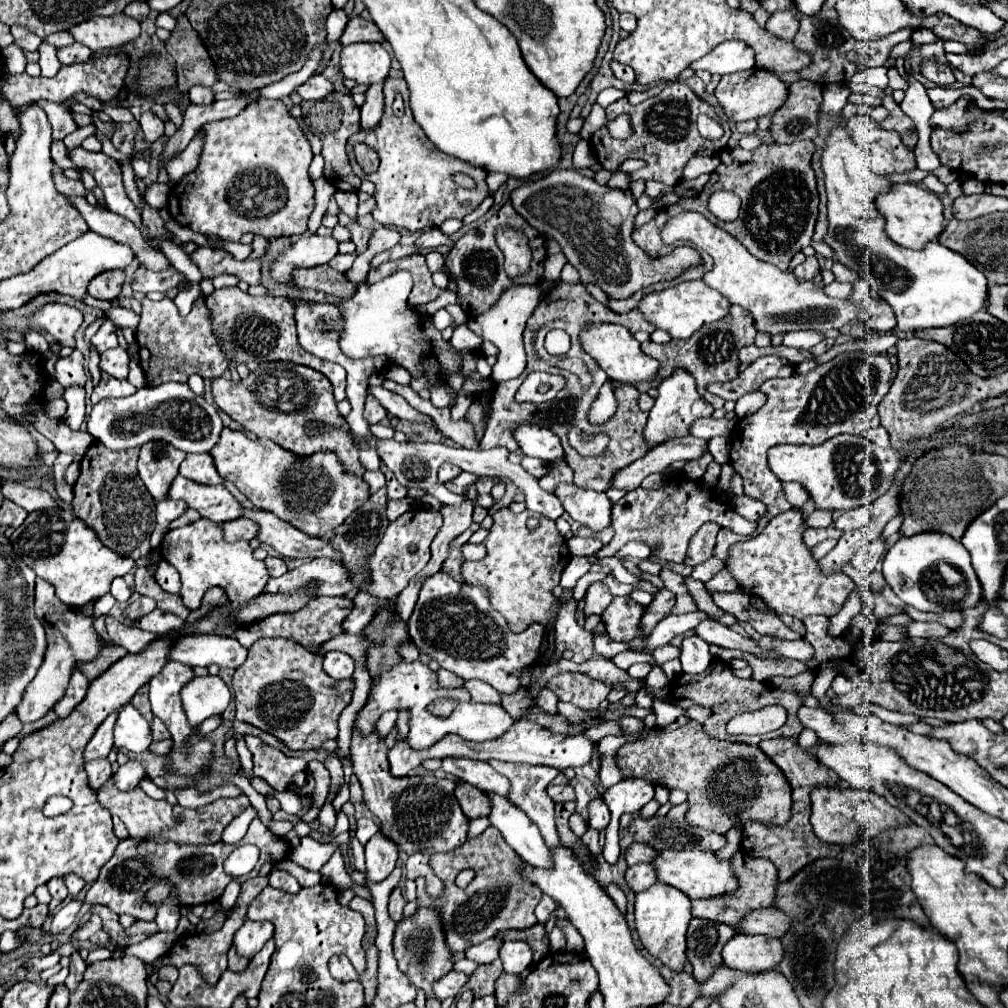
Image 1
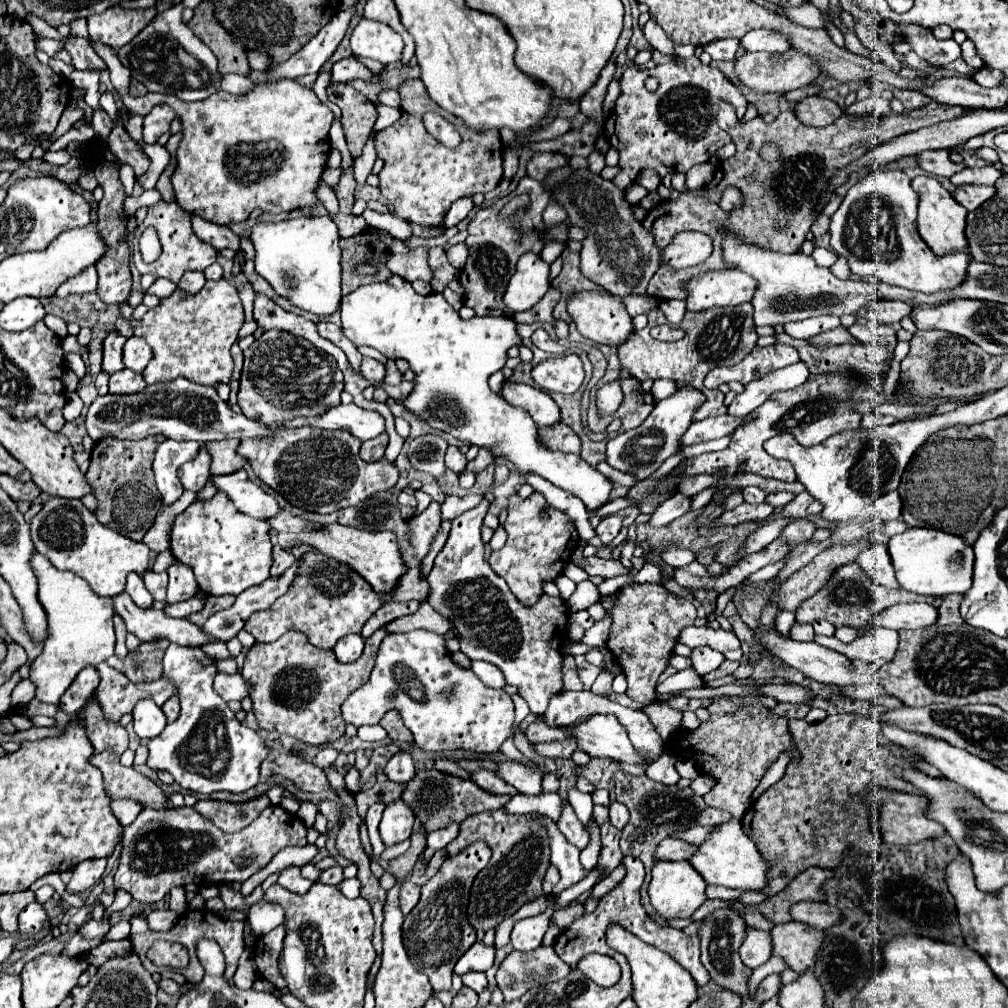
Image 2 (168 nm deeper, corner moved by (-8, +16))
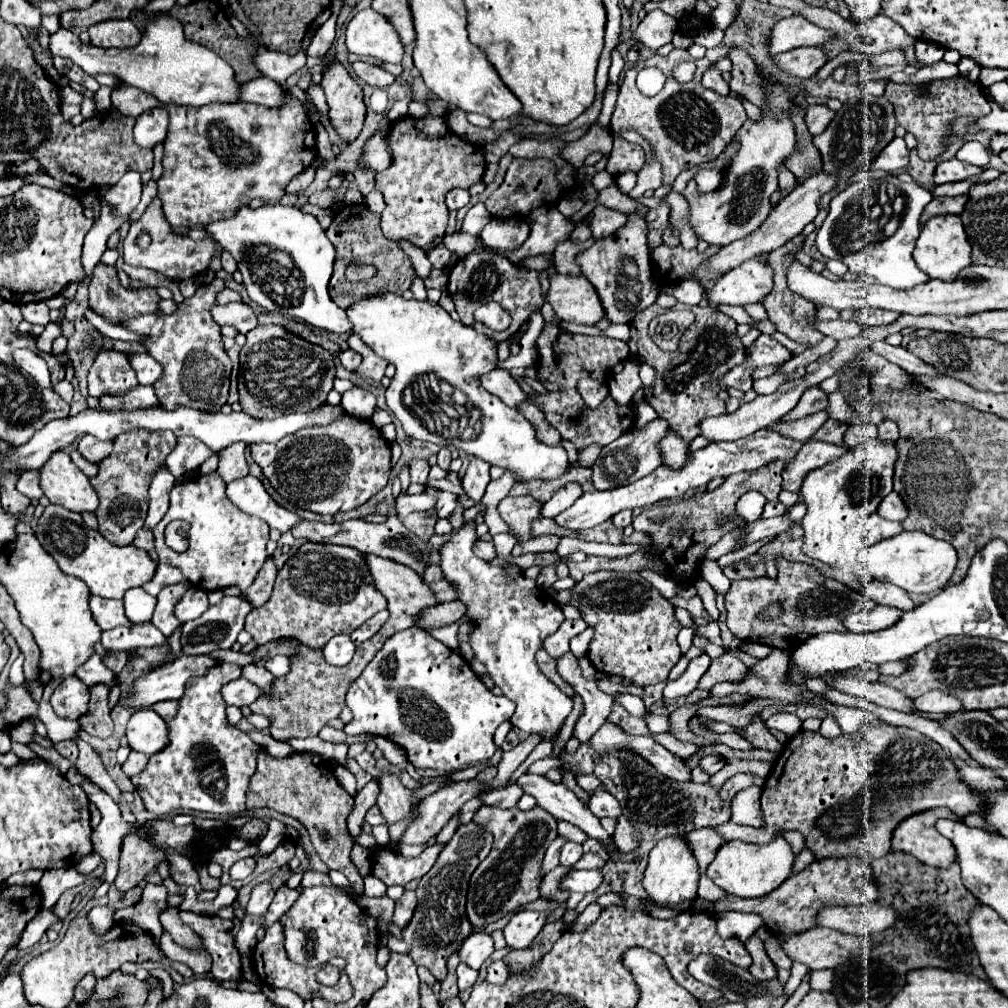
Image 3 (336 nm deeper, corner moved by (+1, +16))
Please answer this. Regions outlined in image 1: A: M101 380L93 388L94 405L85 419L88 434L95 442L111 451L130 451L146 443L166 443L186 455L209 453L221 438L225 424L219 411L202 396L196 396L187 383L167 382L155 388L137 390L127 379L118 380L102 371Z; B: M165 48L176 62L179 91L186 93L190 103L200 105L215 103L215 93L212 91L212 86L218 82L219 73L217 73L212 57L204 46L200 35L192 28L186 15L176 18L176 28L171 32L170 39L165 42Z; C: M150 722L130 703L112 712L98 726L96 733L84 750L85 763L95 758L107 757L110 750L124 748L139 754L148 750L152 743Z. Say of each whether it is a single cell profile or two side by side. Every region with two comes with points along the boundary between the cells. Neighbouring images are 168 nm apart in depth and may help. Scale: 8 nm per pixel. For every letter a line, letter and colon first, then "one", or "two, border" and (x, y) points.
A: two, border (137, 391), (125, 397), (101, 399), (94, 405)
B: two, border (211, 87), (197, 84), (192, 85), (186, 92)
C: two, border (119, 711), (112, 730), (114, 747)

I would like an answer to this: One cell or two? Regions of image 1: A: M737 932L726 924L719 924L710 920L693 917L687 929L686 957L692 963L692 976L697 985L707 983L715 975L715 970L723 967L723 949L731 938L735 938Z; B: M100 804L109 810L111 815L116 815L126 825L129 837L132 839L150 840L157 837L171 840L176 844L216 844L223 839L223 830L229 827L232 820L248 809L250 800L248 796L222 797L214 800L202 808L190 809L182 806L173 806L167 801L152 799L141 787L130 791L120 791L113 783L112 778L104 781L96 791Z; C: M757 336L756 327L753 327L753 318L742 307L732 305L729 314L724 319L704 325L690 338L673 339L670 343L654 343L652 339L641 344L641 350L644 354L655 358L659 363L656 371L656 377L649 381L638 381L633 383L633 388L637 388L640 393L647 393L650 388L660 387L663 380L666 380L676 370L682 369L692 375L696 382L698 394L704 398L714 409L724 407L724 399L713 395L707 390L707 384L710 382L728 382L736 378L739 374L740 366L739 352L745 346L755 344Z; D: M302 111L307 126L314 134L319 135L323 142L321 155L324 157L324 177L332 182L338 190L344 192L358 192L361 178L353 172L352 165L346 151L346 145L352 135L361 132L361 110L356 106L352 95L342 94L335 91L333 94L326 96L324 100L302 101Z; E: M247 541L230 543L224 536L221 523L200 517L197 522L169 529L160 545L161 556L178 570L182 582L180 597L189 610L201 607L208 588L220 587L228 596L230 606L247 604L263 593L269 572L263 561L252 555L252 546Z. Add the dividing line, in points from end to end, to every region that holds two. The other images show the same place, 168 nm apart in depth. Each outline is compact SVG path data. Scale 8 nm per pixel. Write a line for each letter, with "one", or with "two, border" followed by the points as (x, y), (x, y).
A: one
B: one
C: one
D: one
E: one

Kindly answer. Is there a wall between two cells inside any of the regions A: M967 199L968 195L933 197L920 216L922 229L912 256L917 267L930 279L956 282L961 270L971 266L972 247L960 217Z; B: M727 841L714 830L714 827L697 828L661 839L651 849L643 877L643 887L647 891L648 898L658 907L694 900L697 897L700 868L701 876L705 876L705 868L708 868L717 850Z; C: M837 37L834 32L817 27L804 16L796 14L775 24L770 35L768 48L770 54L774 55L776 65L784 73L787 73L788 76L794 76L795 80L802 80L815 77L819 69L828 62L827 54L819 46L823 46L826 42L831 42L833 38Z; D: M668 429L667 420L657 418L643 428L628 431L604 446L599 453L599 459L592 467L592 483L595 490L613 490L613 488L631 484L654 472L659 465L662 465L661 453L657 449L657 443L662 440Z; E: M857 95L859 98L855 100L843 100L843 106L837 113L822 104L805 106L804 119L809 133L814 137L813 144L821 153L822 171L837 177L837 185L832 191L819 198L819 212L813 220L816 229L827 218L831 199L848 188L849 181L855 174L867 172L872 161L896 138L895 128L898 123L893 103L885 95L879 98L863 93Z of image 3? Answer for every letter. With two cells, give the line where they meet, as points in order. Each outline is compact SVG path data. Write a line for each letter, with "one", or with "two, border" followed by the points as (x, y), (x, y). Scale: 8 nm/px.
A: two, border (959, 216), (955, 214), (934, 215), (922, 227)
B: two, border (685, 832), (683, 837), (699, 868)
C: two, border (818, 47), (801, 45), (774, 55)
D: one
E: two, border (835, 113), (825, 129), (813, 136)

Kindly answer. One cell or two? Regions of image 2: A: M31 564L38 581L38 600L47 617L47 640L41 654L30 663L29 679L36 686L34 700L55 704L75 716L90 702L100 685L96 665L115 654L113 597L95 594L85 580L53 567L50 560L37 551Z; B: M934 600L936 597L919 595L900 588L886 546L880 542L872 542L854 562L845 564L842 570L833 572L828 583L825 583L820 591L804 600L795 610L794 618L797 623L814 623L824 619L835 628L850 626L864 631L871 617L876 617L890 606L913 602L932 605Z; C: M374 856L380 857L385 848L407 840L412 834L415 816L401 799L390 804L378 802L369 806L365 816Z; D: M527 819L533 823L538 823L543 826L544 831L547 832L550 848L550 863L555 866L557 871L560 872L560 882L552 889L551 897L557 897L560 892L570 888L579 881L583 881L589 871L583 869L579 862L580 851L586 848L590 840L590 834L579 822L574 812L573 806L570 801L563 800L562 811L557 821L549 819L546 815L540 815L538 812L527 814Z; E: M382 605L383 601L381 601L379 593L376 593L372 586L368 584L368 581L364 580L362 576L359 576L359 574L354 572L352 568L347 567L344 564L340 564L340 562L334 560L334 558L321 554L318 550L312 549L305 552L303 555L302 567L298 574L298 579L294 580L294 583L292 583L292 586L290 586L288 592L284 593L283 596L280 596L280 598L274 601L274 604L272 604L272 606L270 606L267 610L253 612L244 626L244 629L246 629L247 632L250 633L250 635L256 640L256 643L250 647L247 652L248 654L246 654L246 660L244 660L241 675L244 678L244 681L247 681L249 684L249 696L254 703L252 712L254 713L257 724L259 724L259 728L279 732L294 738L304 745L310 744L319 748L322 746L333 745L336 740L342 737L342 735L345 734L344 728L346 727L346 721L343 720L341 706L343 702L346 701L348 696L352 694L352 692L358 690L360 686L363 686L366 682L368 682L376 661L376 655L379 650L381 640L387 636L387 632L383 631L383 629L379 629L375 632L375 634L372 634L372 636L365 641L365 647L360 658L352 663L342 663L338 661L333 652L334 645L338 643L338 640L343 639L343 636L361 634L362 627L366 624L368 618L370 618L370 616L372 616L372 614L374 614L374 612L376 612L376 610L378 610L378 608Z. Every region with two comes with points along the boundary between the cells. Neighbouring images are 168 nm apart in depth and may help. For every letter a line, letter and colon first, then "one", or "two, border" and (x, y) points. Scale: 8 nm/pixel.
A: two, border (94, 667), (92, 665), (86, 666), (75, 677), (59, 698), (59, 705)
B: two, border (855, 560), (862, 570), (877, 583), (886, 587), (898, 587)
C: two, border (387, 805), (382, 812), (378, 824), (378, 835), (385, 847)
D: two, border (557, 821), (556, 825), (559, 831), (570, 843), (580, 850)
E: two, border (256, 643), (272, 641), (285, 631), (296, 629), (318, 648), (332, 649)

